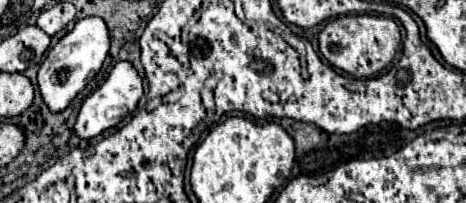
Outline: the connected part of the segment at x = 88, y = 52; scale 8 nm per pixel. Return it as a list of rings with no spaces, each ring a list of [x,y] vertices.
[[[100,17],[80,19],[74,25],[74,29],[50,49],[38,71],[38,87],[42,101],[48,105],[52,113],[64,111],[74,101],[74,97],[88,85],[88,81],[94,79],[94,75],[100,71],[108,55],[108,49],[110,49],[110,35]]]

